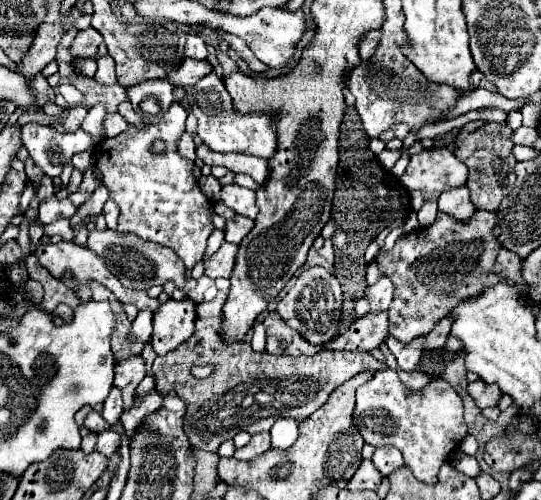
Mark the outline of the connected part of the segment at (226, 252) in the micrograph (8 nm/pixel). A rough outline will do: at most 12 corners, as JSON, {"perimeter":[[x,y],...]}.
{"perimeter":[[225,242],[203,258],[209,278],[229,278],[239,246]]}

